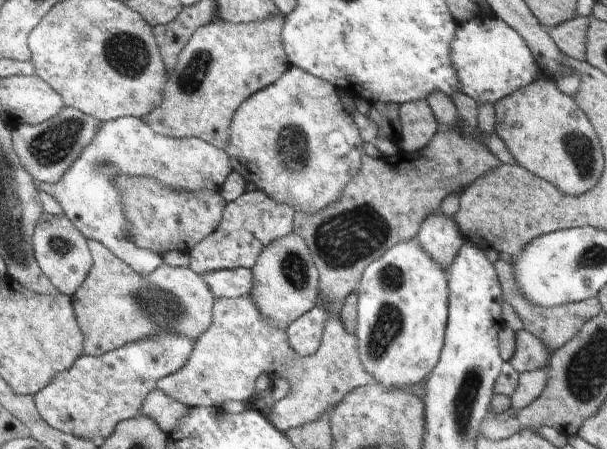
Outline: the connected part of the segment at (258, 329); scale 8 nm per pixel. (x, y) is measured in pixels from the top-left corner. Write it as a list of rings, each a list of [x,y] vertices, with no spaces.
[[[320,291],[316,304],[320,304],[327,313],[321,344],[314,355],[302,357],[296,353],[296,350],[274,351],[274,347],[270,347],[270,326],[261,318],[262,313],[255,306],[251,297],[217,298],[213,305],[212,323],[193,343],[192,353],[188,356],[186,363],[173,374],[159,379],[156,382],[156,389],[164,395],[178,400],[179,404],[184,404],[187,408],[221,406],[227,401],[244,403],[255,395],[256,378],[261,373],[269,373],[272,377],[288,379],[291,391],[288,397],[275,402],[271,409],[264,414],[266,419],[281,432],[314,421],[321,413],[328,411],[330,406],[338,405],[342,398],[353,389],[375,382],[375,379],[362,367],[361,356],[358,355],[356,334],[351,334],[344,329],[339,315],[329,315],[325,298],[321,297]]]

